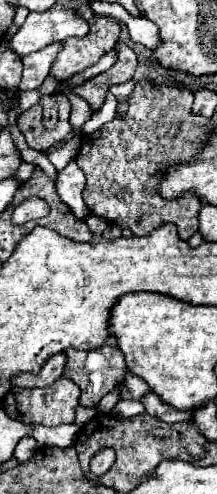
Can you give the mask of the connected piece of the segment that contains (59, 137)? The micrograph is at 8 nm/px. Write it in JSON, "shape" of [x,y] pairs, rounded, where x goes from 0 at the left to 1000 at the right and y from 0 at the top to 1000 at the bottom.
{"shape":[[[272,186],[253,190],[253,202],[272,211],[272,251],[226,267],[189,251],[189,227],[198,227],[189,211],[161,211],[161,215],[143,215],[134,223],[115,223],[97,231],[97,243],[88,243],[78,255],[97,259],[124,291],[152,304],[207,308],[235,296],[263,296],[272,287],[290,287],[300,275],[318,271],[327,209],[300,192]]]}

